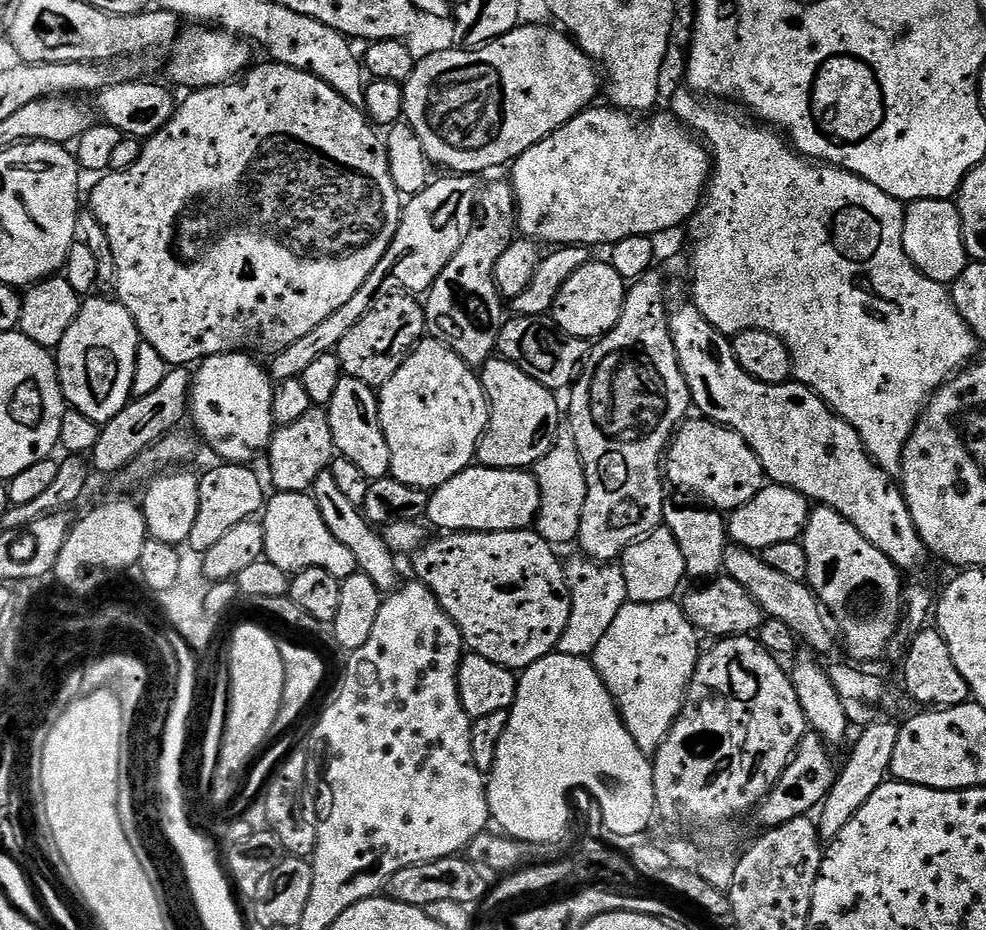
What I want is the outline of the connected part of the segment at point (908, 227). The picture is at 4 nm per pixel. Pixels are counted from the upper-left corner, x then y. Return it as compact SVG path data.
M913 200L904 210L902 242L910 262L926 278L950 286L963 274L970 263L964 245L960 212L952 200Z

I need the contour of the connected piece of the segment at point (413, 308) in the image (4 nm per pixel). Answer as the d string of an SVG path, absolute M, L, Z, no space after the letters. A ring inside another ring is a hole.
M411 291L392 292L389 296L381 295L373 303L371 310L345 340L335 348L344 367L345 376L358 378L374 389L381 389L406 362L409 354L426 336L424 304Z

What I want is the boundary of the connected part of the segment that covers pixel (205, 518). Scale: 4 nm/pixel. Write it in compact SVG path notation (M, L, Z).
M217 463L217 468L212 468L208 473L200 476L200 501L198 502L198 518L194 518L194 530L190 530L190 538L187 542L189 549L193 548L197 554L203 554L210 550L210 546L218 546L218 542L227 532L234 530L238 522L246 522L259 517L266 507L266 495L264 496L264 484L254 467L247 463Z

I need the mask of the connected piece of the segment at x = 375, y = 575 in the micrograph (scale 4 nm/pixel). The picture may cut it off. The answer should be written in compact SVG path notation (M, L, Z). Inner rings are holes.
M332 475L319 476L310 490L310 495L316 499L316 505L322 510L322 518L325 519L326 526L330 526L330 534L334 534L334 538L338 538L338 542L342 542L342 546L346 546L346 550L354 554L357 569L367 574L378 585L381 593L391 594L401 587L400 568L396 565L397 553L389 550L383 535L369 524L357 504L345 498Z

